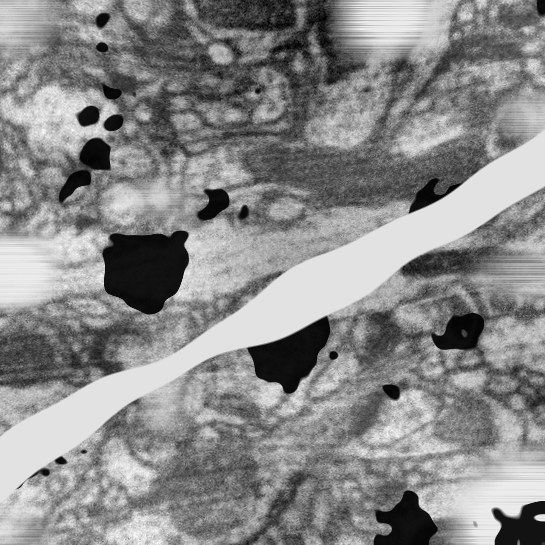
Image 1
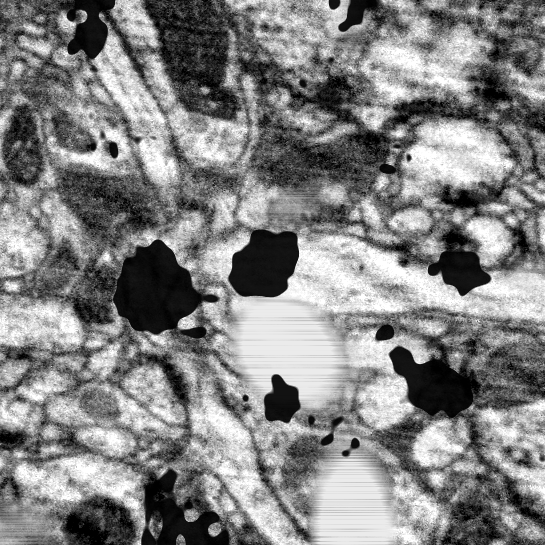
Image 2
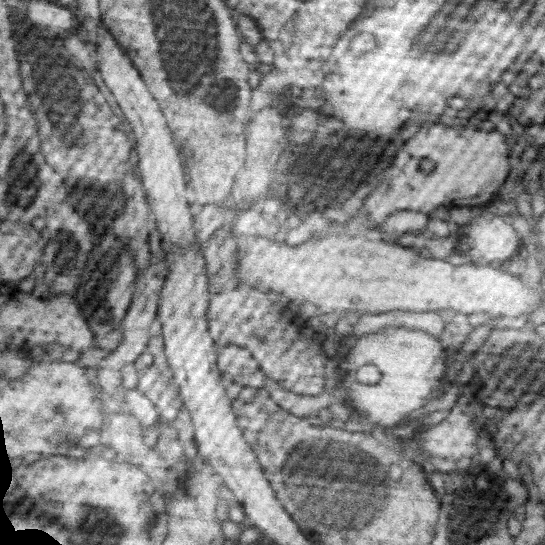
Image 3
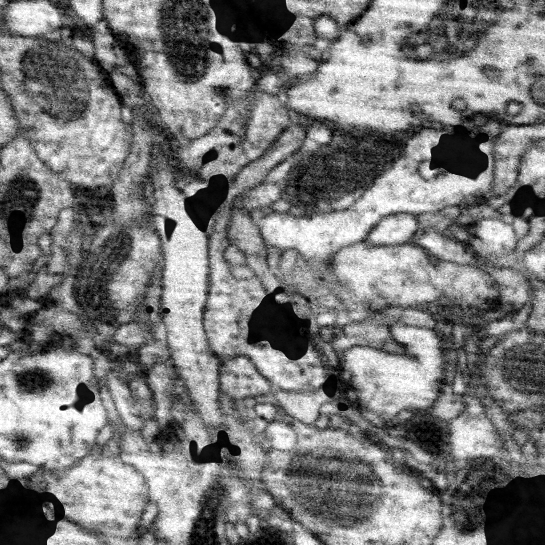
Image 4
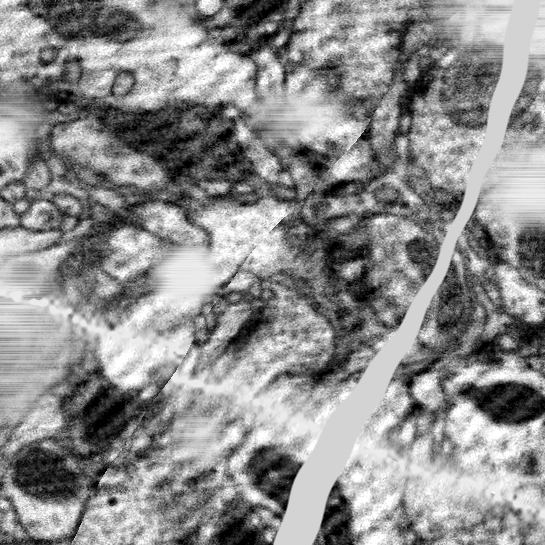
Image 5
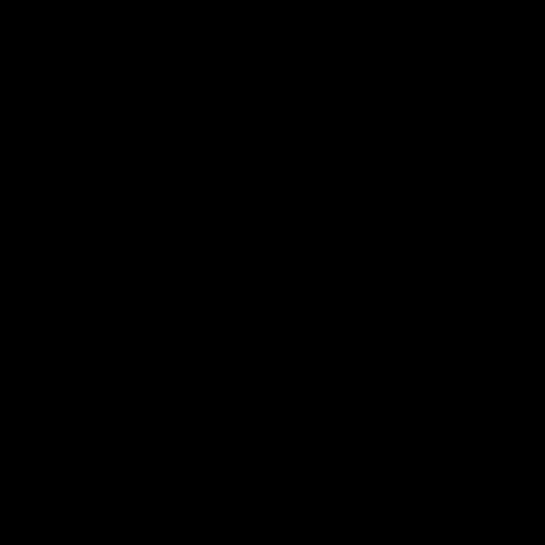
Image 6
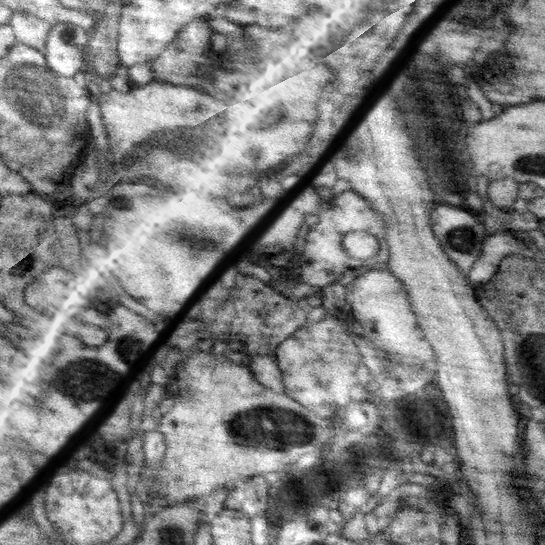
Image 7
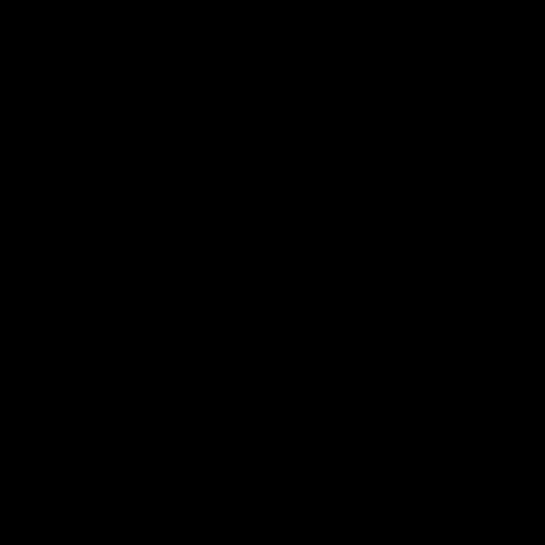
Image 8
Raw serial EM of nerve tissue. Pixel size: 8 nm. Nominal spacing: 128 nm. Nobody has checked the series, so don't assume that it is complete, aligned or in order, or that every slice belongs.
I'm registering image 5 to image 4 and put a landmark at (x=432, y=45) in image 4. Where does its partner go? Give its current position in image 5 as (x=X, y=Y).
(x=100, y=27)

